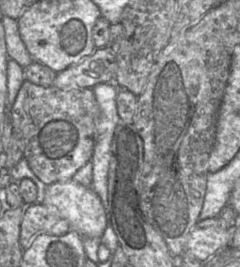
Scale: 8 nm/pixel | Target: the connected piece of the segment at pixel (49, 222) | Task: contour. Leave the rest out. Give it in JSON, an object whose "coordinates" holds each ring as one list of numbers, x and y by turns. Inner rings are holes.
{"coordinates":[[33,203,24,207,19,243,24,251,37,235,61,236,70,230,69,223,57,211,49,209,43,203]]}

